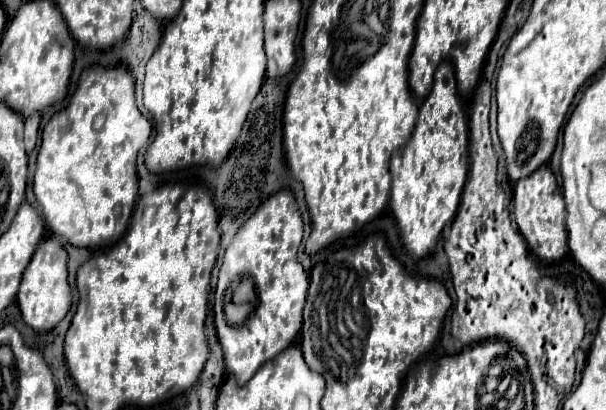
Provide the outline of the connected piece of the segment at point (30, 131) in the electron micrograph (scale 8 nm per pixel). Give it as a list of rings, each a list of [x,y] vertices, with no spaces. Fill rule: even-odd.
[[[33,113],[25,119],[25,149],[27,149],[27,153],[31,153],[37,143],[37,131],[39,131],[39,113]]]

